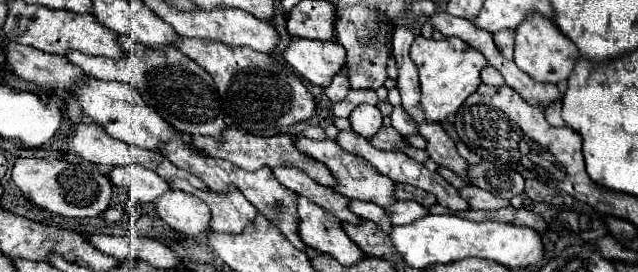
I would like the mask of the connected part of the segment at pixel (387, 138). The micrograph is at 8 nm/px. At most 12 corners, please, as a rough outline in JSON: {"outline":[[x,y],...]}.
{"outline":[[385,125],[371,139],[377,149],[405,151],[403,135]]}

